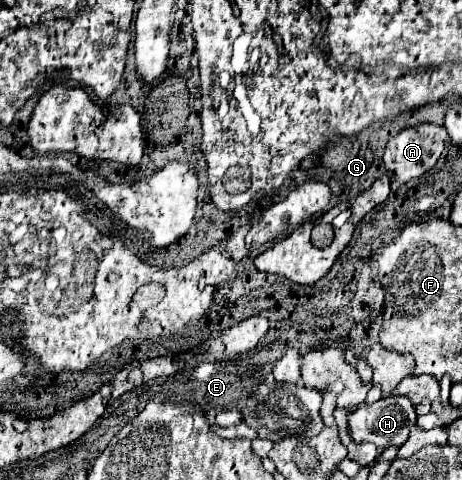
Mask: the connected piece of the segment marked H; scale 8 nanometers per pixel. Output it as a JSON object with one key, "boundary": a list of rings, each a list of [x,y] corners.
{"boundary":[[[405,395],[379,399],[373,405],[361,405],[359,409],[351,411],[347,419],[349,419],[349,431],[353,435],[353,441],[357,441],[357,443],[369,441],[369,443],[375,443],[379,449],[403,447],[407,443],[411,431],[417,427],[415,407],[409,401],[409,397],[405,397]]]}

